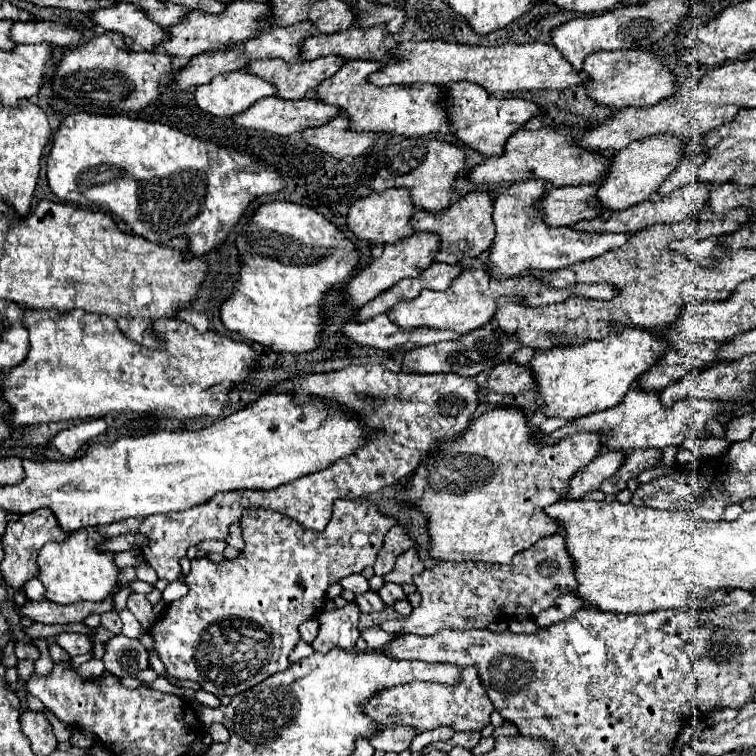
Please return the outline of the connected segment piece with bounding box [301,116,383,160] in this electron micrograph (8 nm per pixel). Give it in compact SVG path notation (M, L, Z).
M337 116L319 128L305 130L301 136L309 144L317 146L319 150L343 160L347 156L353 156L353 158L361 156L383 134L379 134L379 132L355 132L355 130L351 130L351 120L347 120L347 116Z

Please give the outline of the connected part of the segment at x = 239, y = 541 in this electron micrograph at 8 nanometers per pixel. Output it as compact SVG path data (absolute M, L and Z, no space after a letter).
M233 524L233 526L229 528L229 538L227 538L227 544L229 544L229 546L233 546L235 550L243 552L245 542L243 542L243 534L241 534L241 526L239 526L239 524Z

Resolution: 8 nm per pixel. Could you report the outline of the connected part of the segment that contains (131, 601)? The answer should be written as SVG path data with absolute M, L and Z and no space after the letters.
M135 592L129 594L129 598L127 598L127 610L137 618L137 622L145 630L149 630L151 622L157 620L155 614L153 614L153 610L151 610L151 602L147 600L145 594L135 594Z

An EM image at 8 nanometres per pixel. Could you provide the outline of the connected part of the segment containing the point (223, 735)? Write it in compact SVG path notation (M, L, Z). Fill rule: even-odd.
M219 722L211 724L209 734L211 734L213 742L227 742L227 740L229 740L229 732L227 732L227 728L225 728L223 724L219 724Z

